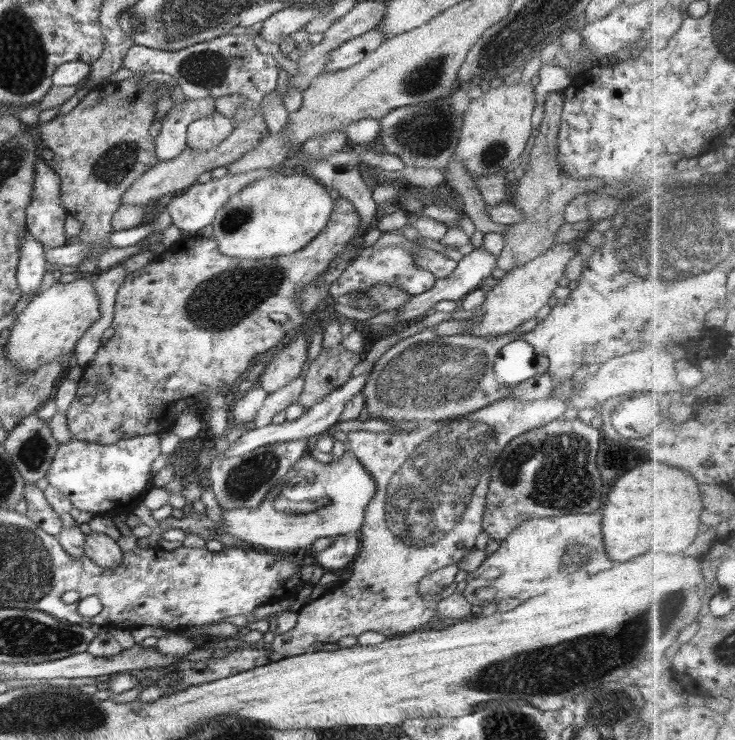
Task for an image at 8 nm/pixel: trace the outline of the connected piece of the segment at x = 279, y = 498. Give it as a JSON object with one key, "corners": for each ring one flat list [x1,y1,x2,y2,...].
{"corners":[[344,453,340,459,337,459,336,457,332,457,332,461,330,463,322,463,319,462,318,460,314,459,312,454,306,454,302,458,299,458,298,461,296,461,292,467,290,467,290,470,281,478,281,480,272,488,270,489,270,492,266,494,264,500,260,502,258,505,258,508,224,508,222,506,222,524,216,524,214,520,210,520,208,518,208,514,203,513,203,514,197,514,194,511,188,512,184,514,183,518,178,519,173,516,169,516,168,518,158,522,157,526,157,532,164,532,166,530,170,530,170,528,181,528,184,530,186,536,188,533,196,533,200,535,206,542,211,541,211,540,218,540,213,538,212,536,215,536,217,531,221,531,222,534,228,533,228,534,233,534,236,536,236,538,248,543,250,546,252,546,252,549,256,546,256,548,264,548,264,550,267,551,272,551,272,552,279,552,279,553,294,553,298,549,305,549,305,548,310,548,311,545,319,538,324,538,326,536,338,536,338,535,350,535,350,534,355,534,358,535,358,532,364,524,364,512,366,512,366,506,368,506,368,503,372,498,374,498,374,494,376,492,376,483,374,480,372,480,372,477,366,470,363,470,363,467,361,464,358,462,358,459,350,454,350,453]]}

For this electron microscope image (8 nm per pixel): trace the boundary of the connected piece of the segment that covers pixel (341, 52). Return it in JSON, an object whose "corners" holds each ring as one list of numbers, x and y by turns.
{"corners":[[378,27,365,32,362,36,346,40,340,44,336,50,330,52,330,61,327,63,326,72,344,71,356,64,374,52,378,46,386,42,386,33,382,33]]}

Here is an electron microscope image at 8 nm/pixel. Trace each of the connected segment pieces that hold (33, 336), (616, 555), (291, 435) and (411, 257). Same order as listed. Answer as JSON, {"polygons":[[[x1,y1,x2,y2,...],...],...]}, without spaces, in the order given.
{"polygons":[[[82,275,67,284,54,284,42,294,35,296,17,316,10,330,6,348,6,359,20,371,34,369,54,361,62,354,74,351,78,340,101,320,101,305,93,286,92,275]],[[642,462,616,480,612,490,606,494,606,504,600,508,606,554,616,562,626,562,642,556,644,552,684,552,696,542,704,529,702,511,705,509,706,494,702,490,702,483,697,482,697,477,692,473,688,474,684,468,664,462]],[[368,368,363,374,359,376,353,376,344,383,340,385,338,389,330,392,321,402,310,406,300,418,293,421,284,421,281,424,270,423,268,426,258,428,256,426,251,426,247,431,245,431,238,440,232,442,228,450,225,450,220,456,222,457,233,457,240,456,245,452,251,453,256,448,260,446,266,446,266,444,274,444,276,442,290,442,290,440,302,440,315,439,322,434,328,433,328,430,340,419,341,413,345,410,346,404,354,398,358,392,361,392,366,384,366,378,370,374,371,368]],[[390,245,380,249,370,247,359,251,357,258,349,262,345,272,329,287,329,295,336,299,357,291,367,292,375,284,390,285,401,297,407,292,418,295,431,290,436,280,432,272,417,266,414,249,406,249,404,245]]]}

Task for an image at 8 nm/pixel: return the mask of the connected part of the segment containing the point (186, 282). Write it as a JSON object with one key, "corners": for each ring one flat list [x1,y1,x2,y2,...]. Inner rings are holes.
{"corners":[[340,195,336,200,336,205,333,205,333,207,334,210,330,215,330,220,318,233,318,236,315,236,304,248,288,256,254,260,246,260,244,258,235,259,230,256,224,256,218,251,218,241,216,241,216,237,214,237,213,234,208,238,203,235,190,234,188,236,182,236,177,242,166,248,164,252,158,252,155,260,150,261,144,268,134,270,132,274,127,274,115,299,113,309,114,317,111,323,111,328,114,329,114,336,112,336,111,340,109,339,106,344,100,346,100,349,96,352,95,360,90,360,90,366,86,366,86,368,83,369,82,376,77,382,75,402,67,411,66,422,71,438,101,445,114,444,122,439,134,438,135,436,146,434,158,434,163,431,166,432,166,430,172,428,178,416,188,408,191,408,191,410,201,418,201,414,203,414,203,397,207,396,210,389,224,387,228,391,232,390,236,383,245,377,248,368,250,368,250,360,252,360,256,354,262,354,262,352,273,349,285,338,288,332,301,326,306,316,304,316,301,308,299,308,299,296,297,295,304,290,307,285,310,285,314,280,320,278,321,274,326,272,330,267,331,262,340,255,340,252,346,250,346,246,350,244,350,240,357,238,356,234,358,234,358,230,360,230,361,219,354,205,352,205,346,197],[272,313,286,314,288,321,274,322,274,320,270,318,270,314],[99,383,103,383,105,387,98,389,97,386],[84,396,91,396,94,399,92,400,92,404,82,404,82,398,84,398]]}

